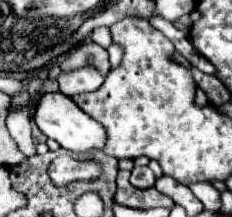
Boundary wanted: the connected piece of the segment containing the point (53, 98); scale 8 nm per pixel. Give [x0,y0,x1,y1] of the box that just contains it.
[34,92,106,152]

